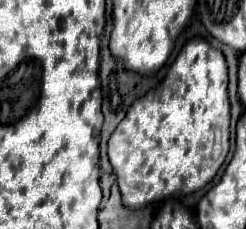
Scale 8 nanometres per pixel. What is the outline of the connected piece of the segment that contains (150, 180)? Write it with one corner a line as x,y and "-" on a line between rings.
202,37
190,39
170,65
166,77
150,89
150,93
138,97
126,111
126,117
118,123
118,129
110,135
108,157
122,193
126,207
140,207
162,199
194,193
204,187
222,167
230,149
230,101
228,101
228,65
222,51
210,47

